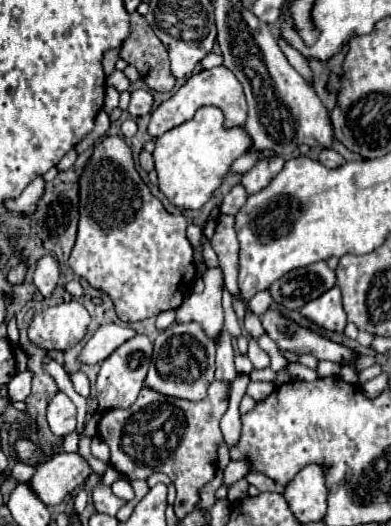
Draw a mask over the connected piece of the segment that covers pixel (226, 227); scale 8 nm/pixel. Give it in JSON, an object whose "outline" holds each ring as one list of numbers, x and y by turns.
{"outline":[[220,215,216,233,212,237,212,247,220,259,220,269,224,273,224,285,232,295,240,297,238,291,238,239,234,231,234,217]]}

